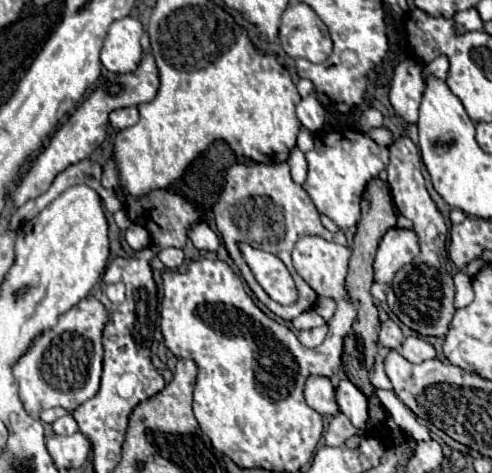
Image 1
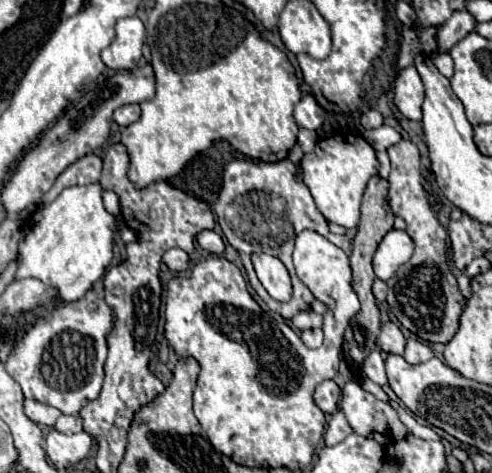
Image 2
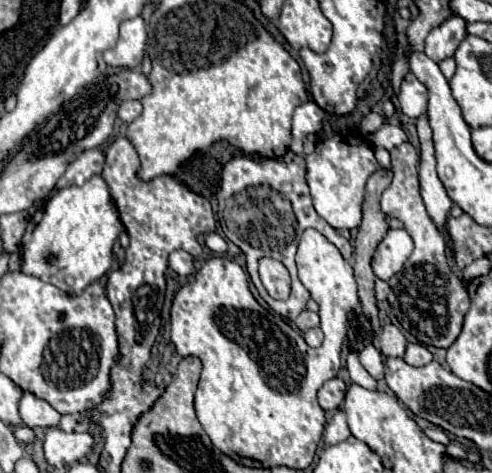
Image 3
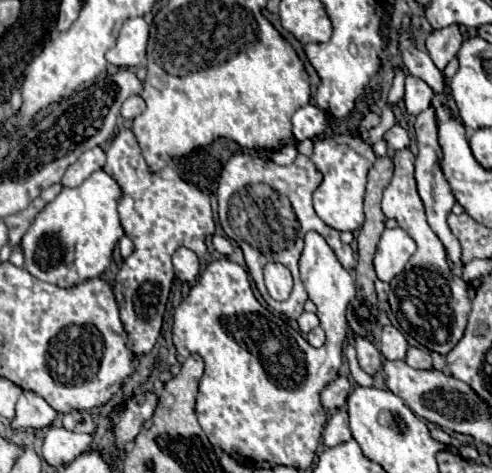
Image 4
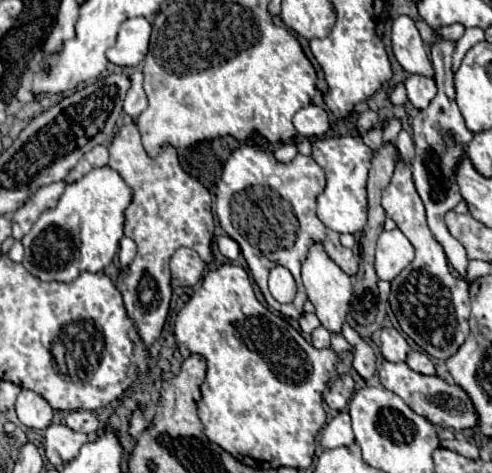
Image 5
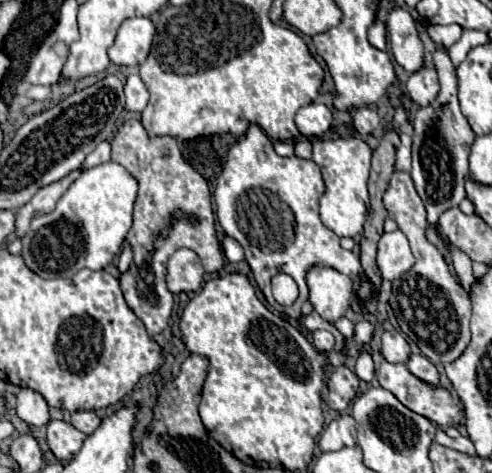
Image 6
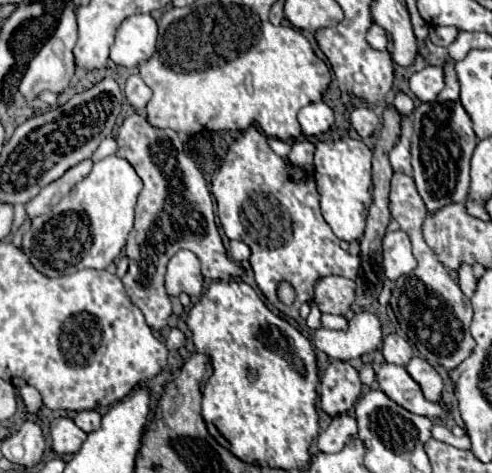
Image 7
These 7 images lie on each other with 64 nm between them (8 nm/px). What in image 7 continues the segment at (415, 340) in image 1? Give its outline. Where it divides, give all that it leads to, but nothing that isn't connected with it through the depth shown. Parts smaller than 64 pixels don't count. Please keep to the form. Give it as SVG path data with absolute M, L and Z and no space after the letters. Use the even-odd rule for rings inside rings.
M412 358L406 366L408 374L420 384L420 388L424 390L424 396L432 402L440 400L442 394L442 378L440 374L422 358Z

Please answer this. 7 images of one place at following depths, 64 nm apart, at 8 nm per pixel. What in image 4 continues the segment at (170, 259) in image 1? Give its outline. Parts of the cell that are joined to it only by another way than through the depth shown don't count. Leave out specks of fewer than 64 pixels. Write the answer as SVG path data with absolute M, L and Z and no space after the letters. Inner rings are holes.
M178 248L172 254L172 264L174 264L176 278L182 282L192 282L198 276L198 270L200 270L198 256L188 248Z

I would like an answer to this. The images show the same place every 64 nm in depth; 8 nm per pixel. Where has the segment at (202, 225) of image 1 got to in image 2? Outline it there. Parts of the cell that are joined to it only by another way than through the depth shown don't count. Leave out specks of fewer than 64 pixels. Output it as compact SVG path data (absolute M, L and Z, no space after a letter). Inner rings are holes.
M202 230L196 236L196 242L198 242L200 248L204 248L208 252L214 252L214 254L222 254L224 252L224 242L214 230Z

